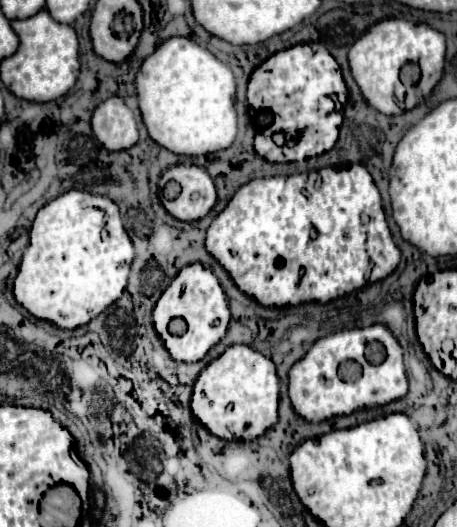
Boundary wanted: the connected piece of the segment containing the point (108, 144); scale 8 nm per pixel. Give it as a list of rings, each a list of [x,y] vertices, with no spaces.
[[[116,95],[96,107],[92,115],[92,131],[108,151],[130,149],[138,141],[134,115]]]

